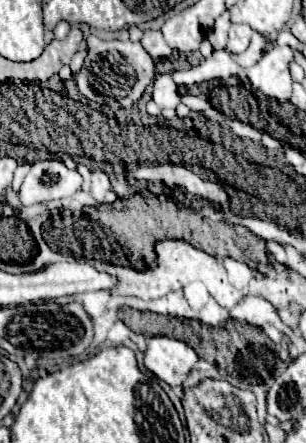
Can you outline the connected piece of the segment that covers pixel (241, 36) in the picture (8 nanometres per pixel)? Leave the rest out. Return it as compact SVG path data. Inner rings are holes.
M237 23L237 31L229 31L227 49L229 49L229 51L233 51L233 53L241 53L241 51L245 51L245 49L247 49L247 45L249 45L251 37L253 37L253 29Z

